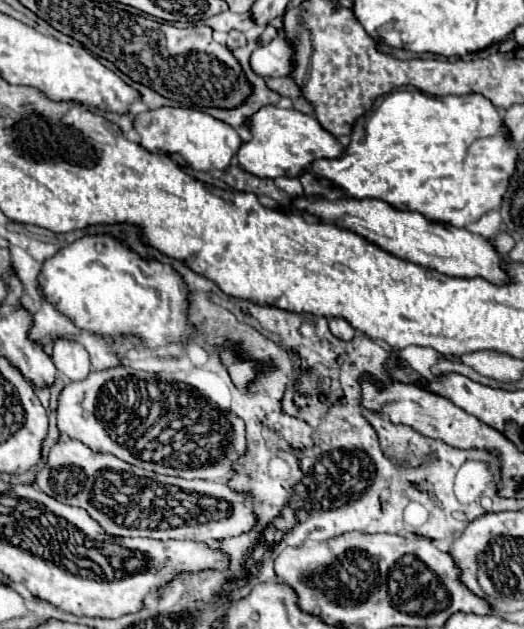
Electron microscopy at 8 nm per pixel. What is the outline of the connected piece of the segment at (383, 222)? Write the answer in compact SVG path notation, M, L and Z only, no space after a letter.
M300 196L300 198L292 200L292 210L310 214L322 222L340 224L346 230L362 236L366 242L370 242L402 260L420 264L424 268L434 268L448 276L460 276L460 278L482 276L494 284L502 284L508 278L508 274L500 268L502 256L490 246L490 242L486 238L472 234L466 228L454 228L450 224L430 222L418 212L396 210L382 200L356 200L356 198L310 200L306 196Z

